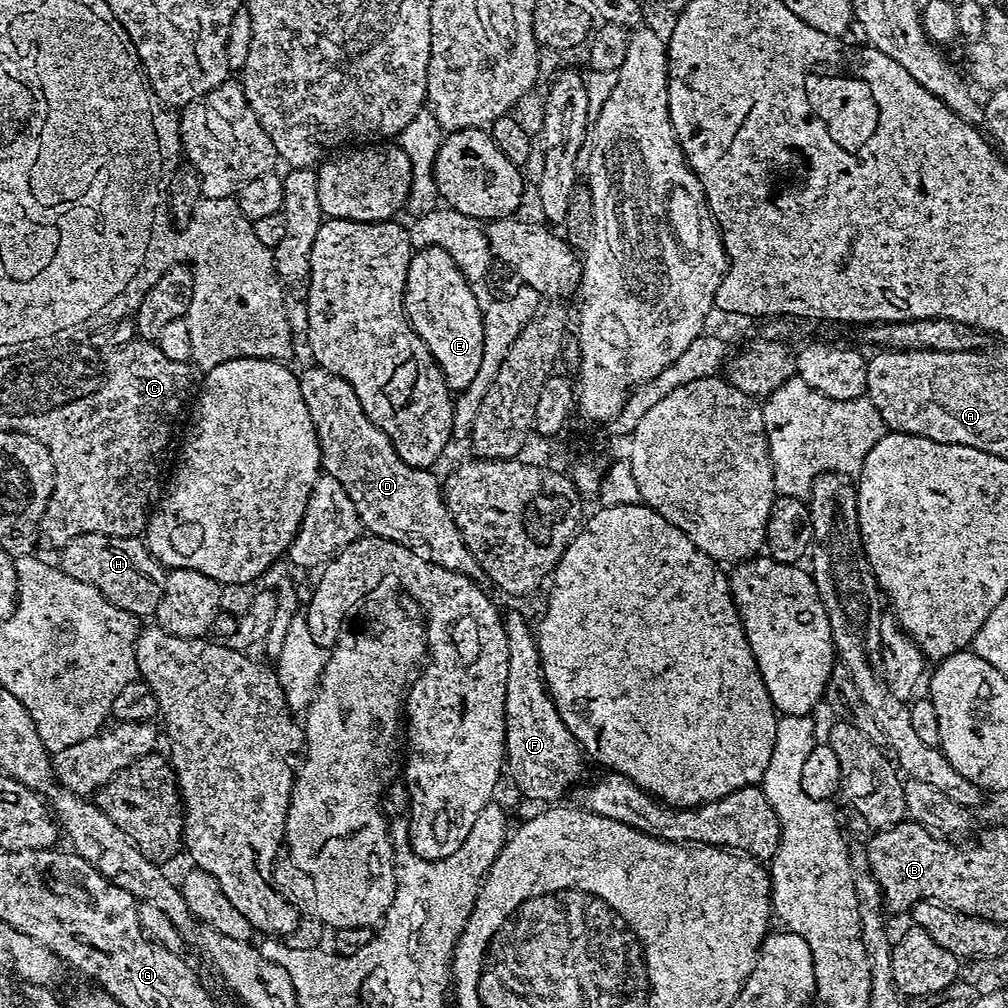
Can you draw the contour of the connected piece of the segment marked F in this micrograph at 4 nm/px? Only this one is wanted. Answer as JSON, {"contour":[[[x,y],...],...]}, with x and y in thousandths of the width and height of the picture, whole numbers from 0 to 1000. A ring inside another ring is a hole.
{"contour":[[[516,607],[500,611],[500,624],[504,634],[504,672],[500,697],[500,741],[502,762],[508,765],[508,774],[524,794],[556,794],[563,782],[567,782],[579,766],[575,755],[576,739],[558,716],[552,695],[540,673],[536,657],[533,628],[520,616]]]}

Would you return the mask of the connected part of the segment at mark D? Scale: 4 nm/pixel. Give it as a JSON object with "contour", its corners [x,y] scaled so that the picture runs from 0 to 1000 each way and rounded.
{"contour":[[[310,365],[298,369],[296,376],[300,387],[301,398],[304,399],[309,417],[312,419],[313,431],[317,436],[318,463],[337,479],[340,485],[346,485],[346,492],[362,511],[358,513],[358,521],[369,528],[374,535],[387,536],[412,547],[425,547],[429,560],[437,556],[460,556],[468,547],[457,534],[453,520],[440,497],[439,483],[436,473],[433,474],[426,465],[409,464],[399,458],[390,438],[373,421],[367,419],[366,413],[359,406],[354,391],[342,376],[331,372],[322,365]]]}

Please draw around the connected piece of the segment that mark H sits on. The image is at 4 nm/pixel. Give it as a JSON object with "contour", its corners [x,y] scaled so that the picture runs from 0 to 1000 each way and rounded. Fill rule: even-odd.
{"contour":[[[95,529],[95,542],[83,546],[87,554],[77,554],[77,562],[83,563],[83,577],[93,581],[103,590],[104,596],[122,606],[130,607],[136,613],[150,612],[163,590],[165,564],[156,558],[142,535],[136,533],[101,534]],[[85,565],[89,567],[85,571]]]}

